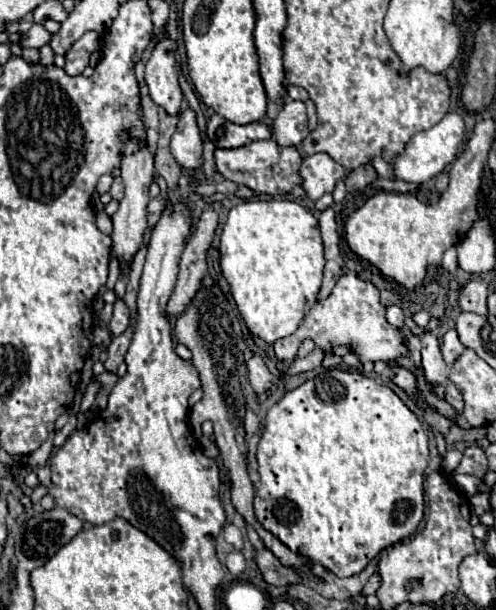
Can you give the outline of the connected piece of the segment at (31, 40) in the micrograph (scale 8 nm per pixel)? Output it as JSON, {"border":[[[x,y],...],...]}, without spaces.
{"border":[[[33,23],[33,27],[31,27],[25,35],[21,35],[19,45],[21,45],[23,49],[27,49],[27,47],[35,47],[35,49],[39,49],[39,47],[47,45],[49,39],[51,39],[51,33],[47,33],[43,25]]]}

